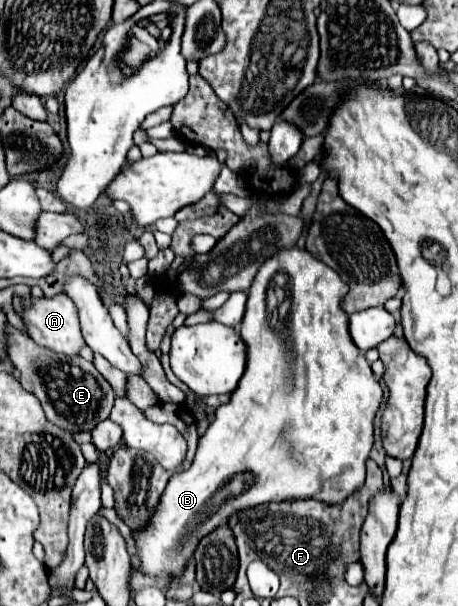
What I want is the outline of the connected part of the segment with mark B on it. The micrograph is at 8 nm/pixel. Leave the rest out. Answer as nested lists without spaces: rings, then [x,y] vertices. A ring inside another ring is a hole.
[[[285,248],[259,268],[255,282],[247,292],[247,308],[239,326],[239,334],[247,346],[247,364],[239,388],[231,394],[227,404],[217,408],[207,432],[199,438],[193,466],[187,472],[173,474],[169,480],[149,526],[145,526],[143,532],[133,532],[139,548],[139,570],[135,570],[135,576],[141,570],[161,570],[179,576],[193,556],[197,542],[241,508],[299,498],[337,504],[363,486],[365,460],[373,446],[373,422],[383,402],[383,388],[375,380],[371,366],[361,356],[357,344],[351,342],[349,316],[341,308],[345,292],[349,292],[349,286],[345,286],[339,274],[305,248]],[[277,272],[285,272],[291,286],[291,310],[285,320],[285,332],[275,332],[269,326],[267,312],[265,288]],[[239,472],[253,472],[255,484],[247,492],[213,508],[211,500],[217,490]]]

